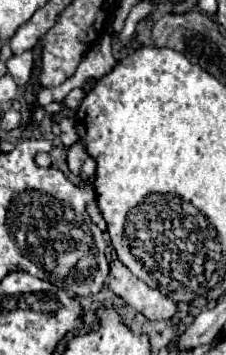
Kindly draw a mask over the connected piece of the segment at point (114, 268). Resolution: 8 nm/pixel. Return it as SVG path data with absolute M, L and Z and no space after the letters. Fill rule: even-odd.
M110 259L108 287L114 291L114 295L122 297L126 305L134 307L150 321L174 319L178 313L178 305L172 299L162 295L158 289L148 287L118 259Z

